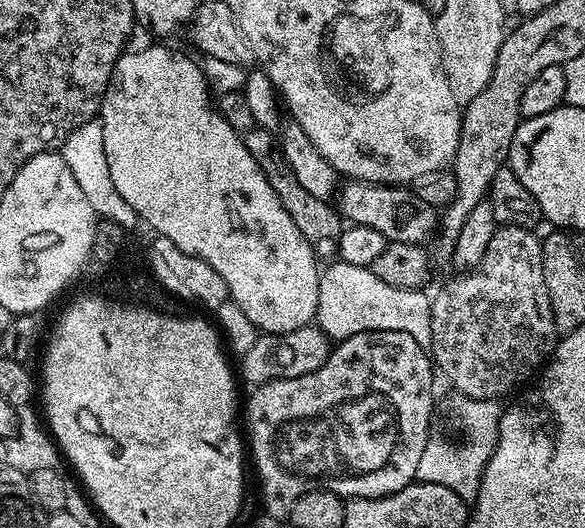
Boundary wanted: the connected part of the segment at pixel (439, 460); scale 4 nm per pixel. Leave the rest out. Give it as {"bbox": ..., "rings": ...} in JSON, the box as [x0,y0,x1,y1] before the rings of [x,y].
{"bbox":[416,398,504,502],"rings":[[[460,398],[455,413],[465,426],[465,444],[455,445],[451,441],[432,436],[416,469],[416,480],[427,484],[441,484],[458,493],[465,502],[474,502],[481,487],[482,473],[494,455],[498,443],[499,421],[504,411],[502,402],[496,399]]]}

